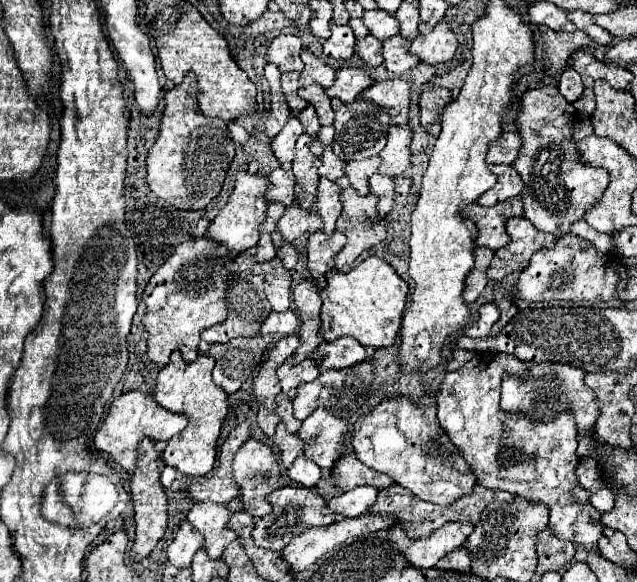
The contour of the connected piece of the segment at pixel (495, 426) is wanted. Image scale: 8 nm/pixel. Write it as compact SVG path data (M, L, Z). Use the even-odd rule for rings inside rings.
M477 353L465 367L447 373L443 379L443 385L439 389L437 395L437 405L439 405L439 423L445 429L445 433L449 435L449 439L453 441L453 445L459 449L459 453L463 455L463 459L469 463L475 479L479 485L489 487L492 490L506 491L513 495L525 495L525 498L534 503L545 503L549 507L549 529L553 535L557 535L559 539L567 539L571 543L579 543L585 547L591 547L593 543L599 541L601 537L601 523L599 527L591 523L591 519L601 517L601 513L587 501L587 503L577 503L575 497L571 495L571 491L579 485L577 479L577 465L579 465L579 457L577 457L577 427L575 421L569 413L561 413L557 415L555 421L547 421L547 423L531 423L527 417L523 415L509 415L499 409L499 389L501 389L501 377L503 373L515 373L515 375L527 375L525 363L519 361L517 357L511 357L507 353ZM499 445L509 445L515 449L525 451L527 461L523 463L509 463L499 467L499 459L497 459L497 451Z

